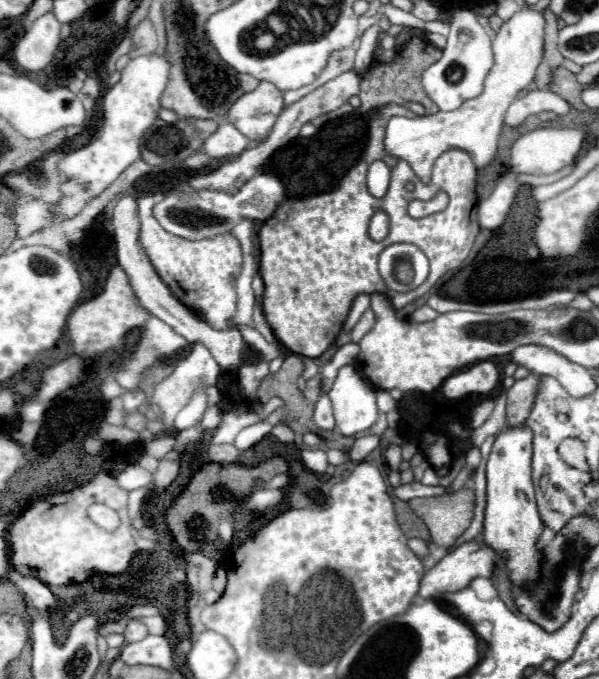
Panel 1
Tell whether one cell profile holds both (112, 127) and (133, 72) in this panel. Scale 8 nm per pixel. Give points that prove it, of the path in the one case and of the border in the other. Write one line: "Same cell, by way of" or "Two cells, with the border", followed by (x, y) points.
Same cell, by way of (133, 100)

